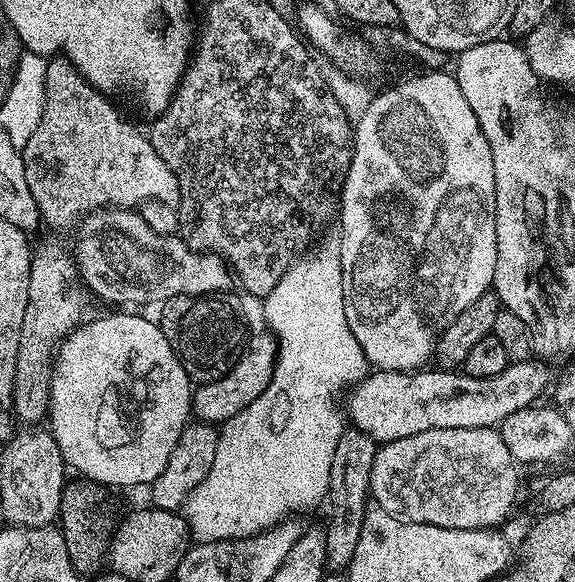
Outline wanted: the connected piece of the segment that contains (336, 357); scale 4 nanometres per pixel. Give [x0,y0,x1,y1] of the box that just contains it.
[184,236,368,543]

